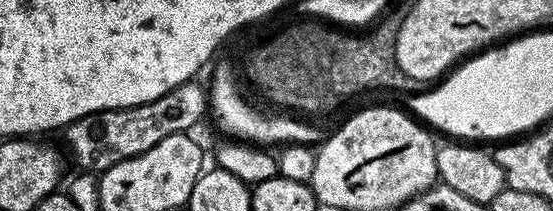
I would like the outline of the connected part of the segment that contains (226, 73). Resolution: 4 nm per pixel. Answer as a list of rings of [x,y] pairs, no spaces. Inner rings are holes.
[[[221,57],[217,58],[213,67],[212,73],[218,78],[212,78],[210,85],[208,84],[208,107],[211,116],[214,115],[214,121],[219,131],[226,134],[223,136],[243,142],[255,142],[257,146],[265,147],[276,147],[280,144],[285,145],[287,143],[300,143],[306,146],[313,146],[321,144],[325,140],[326,132],[324,133],[323,129],[316,125],[312,126],[308,124],[311,122],[290,115],[269,118],[266,115],[261,116],[258,112],[254,111],[240,96],[238,96],[236,85],[233,82],[236,69],[230,60],[221,59]],[[251,121],[259,123],[262,127],[268,125],[269,129],[275,132],[262,131],[259,135],[254,131],[250,132],[248,131],[248,125]]]

